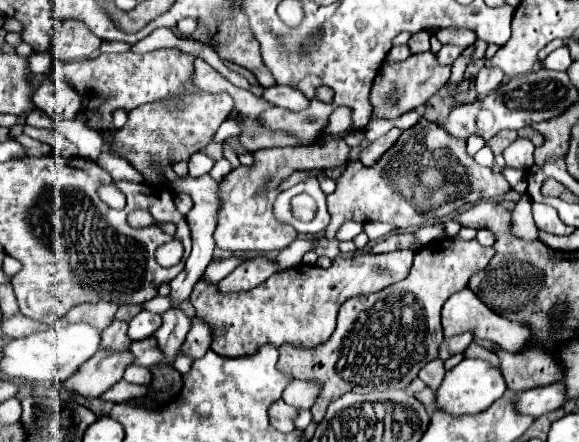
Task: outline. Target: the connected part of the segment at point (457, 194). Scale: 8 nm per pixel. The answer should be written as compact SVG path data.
M415 124L405 130L399 140L373 164L363 166L359 160L349 162L345 172L337 178L337 188L327 196L327 208L331 214L331 222L325 228L325 236L333 238L337 228L347 222L393 222L397 228L419 228L421 224L431 224L431 218L443 218L459 210L461 206L475 202L477 198L499 196L509 190L507 180L501 174L493 174L491 168L479 166L473 156L467 154L465 140L455 140L455 136L447 136L439 124Z

